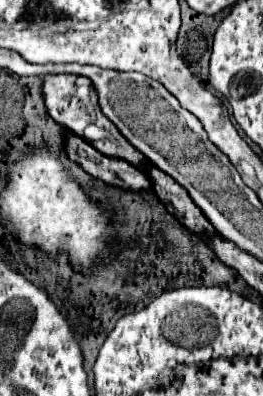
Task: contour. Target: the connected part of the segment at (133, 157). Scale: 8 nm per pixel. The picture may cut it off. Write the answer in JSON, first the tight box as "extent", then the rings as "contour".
{"extent":[43,74,149,168],"contour":[[[57,74],[57,76],[45,76],[45,84],[43,84],[43,94],[45,94],[45,106],[49,116],[63,124],[67,130],[71,130],[73,134],[81,136],[85,142],[89,142],[93,148],[97,148],[101,154],[109,156],[109,158],[121,158],[137,168],[145,168],[149,164],[149,160],[145,156],[141,156],[141,152],[137,152],[137,148],[133,148],[117,130],[117,126],[113,122],[109,122],[109,118],[101,112],[99,102],[97,102],[97,90],[93,88],[91,80],[85,76],[73,76],[73,74]]]}

